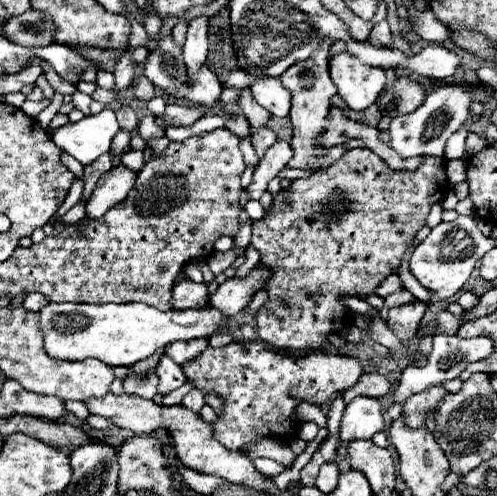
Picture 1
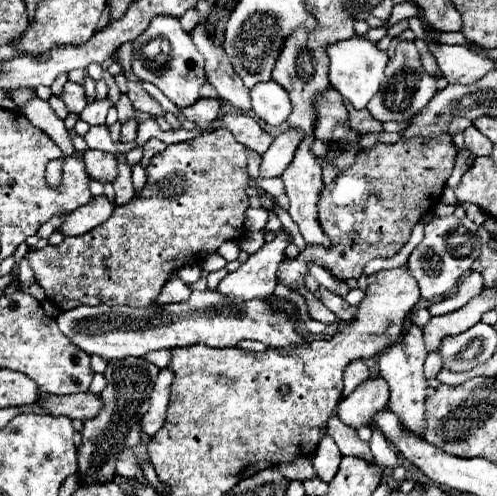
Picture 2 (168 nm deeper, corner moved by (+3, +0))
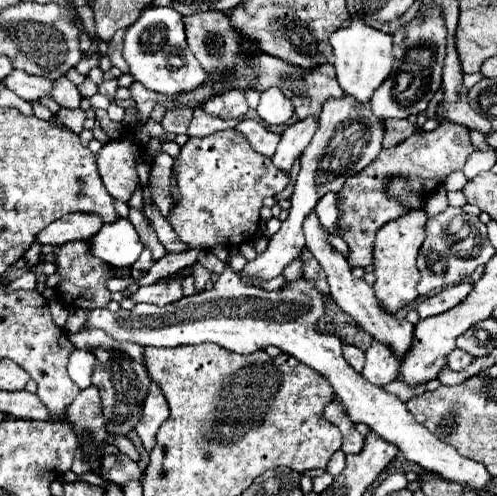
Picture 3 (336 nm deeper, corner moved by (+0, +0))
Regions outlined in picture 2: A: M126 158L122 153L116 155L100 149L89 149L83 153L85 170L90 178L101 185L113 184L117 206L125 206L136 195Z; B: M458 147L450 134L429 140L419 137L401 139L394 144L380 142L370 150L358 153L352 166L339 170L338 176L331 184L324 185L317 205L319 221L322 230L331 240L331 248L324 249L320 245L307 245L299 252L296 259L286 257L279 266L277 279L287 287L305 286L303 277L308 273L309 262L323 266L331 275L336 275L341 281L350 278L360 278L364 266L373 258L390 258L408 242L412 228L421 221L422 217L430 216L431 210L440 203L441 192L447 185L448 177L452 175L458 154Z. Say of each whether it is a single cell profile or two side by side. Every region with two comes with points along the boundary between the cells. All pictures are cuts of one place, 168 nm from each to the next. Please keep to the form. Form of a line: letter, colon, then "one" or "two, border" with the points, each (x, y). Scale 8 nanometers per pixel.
A: two, border (118, 155), (118, 173), (113, 183)
B: one

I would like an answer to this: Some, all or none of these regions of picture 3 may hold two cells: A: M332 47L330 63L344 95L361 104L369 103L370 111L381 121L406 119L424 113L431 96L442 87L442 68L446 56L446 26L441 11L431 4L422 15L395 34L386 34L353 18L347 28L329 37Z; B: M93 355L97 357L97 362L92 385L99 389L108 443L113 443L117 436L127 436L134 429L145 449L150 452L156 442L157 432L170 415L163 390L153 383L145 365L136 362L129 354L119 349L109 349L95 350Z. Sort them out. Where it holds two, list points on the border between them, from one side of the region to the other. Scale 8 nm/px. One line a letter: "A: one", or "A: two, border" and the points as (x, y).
A: two, border (392, 35), (391, 51), (394, 62), (391, 71), (376, 88), (369, 102)
B: two, border (154, 384), (148, 388), (142, 405), (142, 417), (134, 428)

